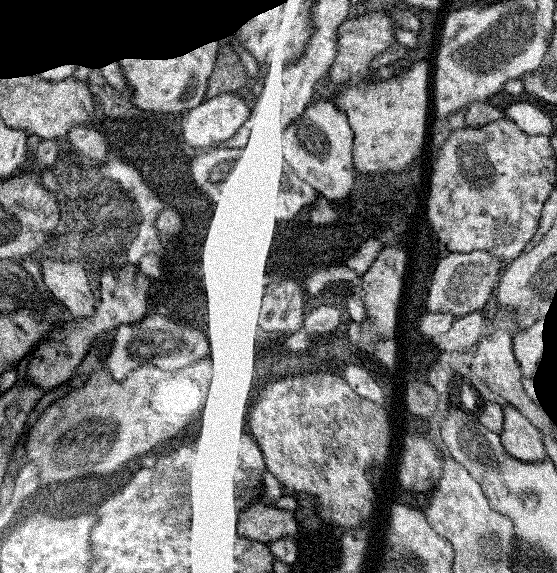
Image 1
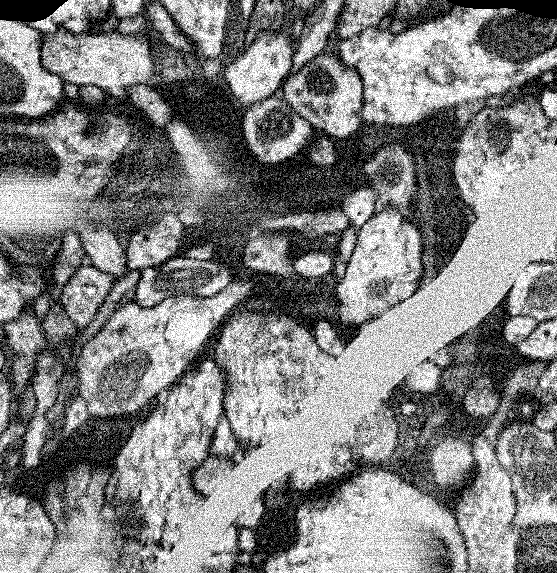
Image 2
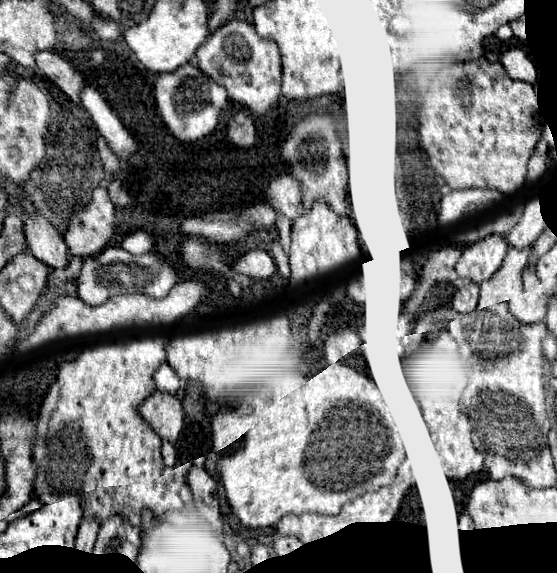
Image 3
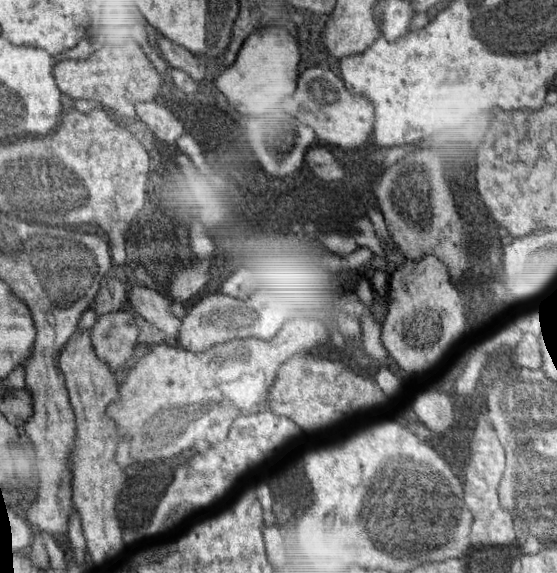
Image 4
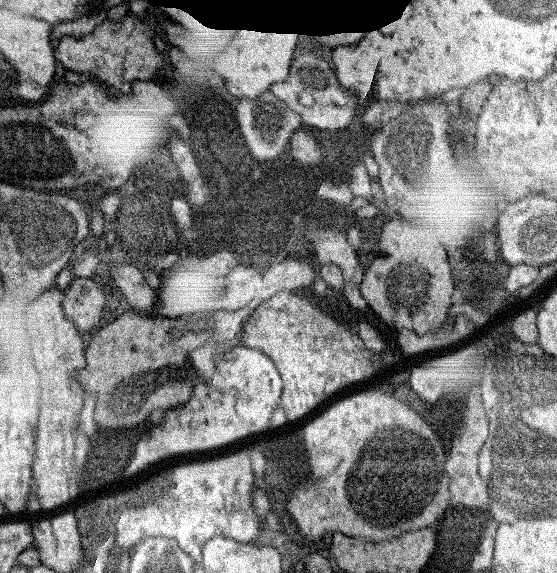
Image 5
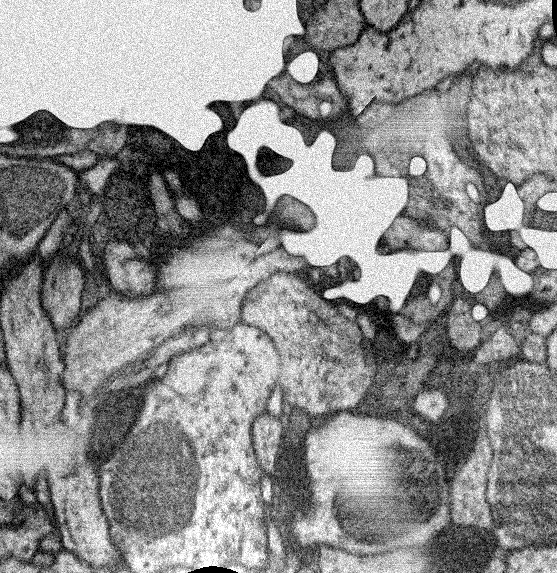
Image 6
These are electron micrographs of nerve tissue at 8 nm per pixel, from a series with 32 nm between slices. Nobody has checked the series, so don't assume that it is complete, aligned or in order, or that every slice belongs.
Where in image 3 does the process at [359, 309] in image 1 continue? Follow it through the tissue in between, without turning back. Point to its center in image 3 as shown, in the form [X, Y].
[284, 227]

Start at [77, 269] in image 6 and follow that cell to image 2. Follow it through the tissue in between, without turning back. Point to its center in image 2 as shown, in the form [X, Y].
[91, 286]

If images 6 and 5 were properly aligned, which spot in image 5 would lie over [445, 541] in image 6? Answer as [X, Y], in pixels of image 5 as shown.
[445, 522]

